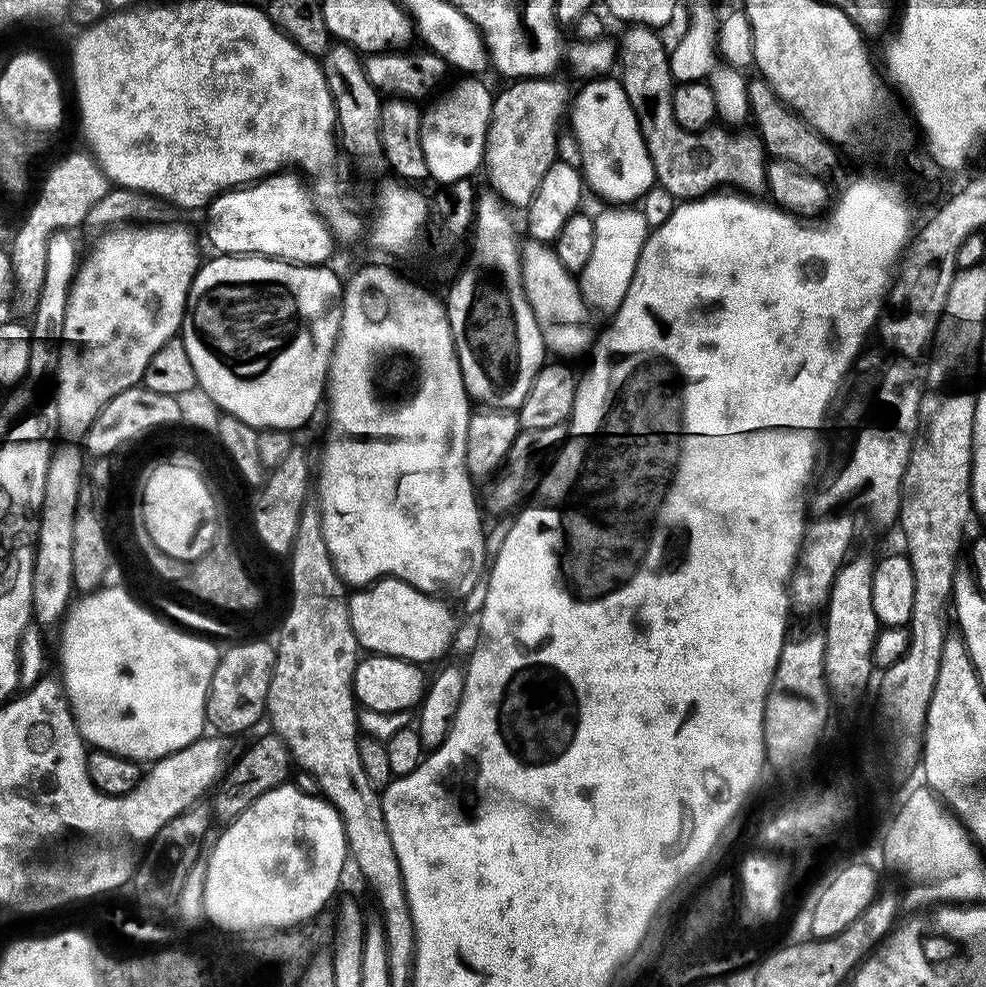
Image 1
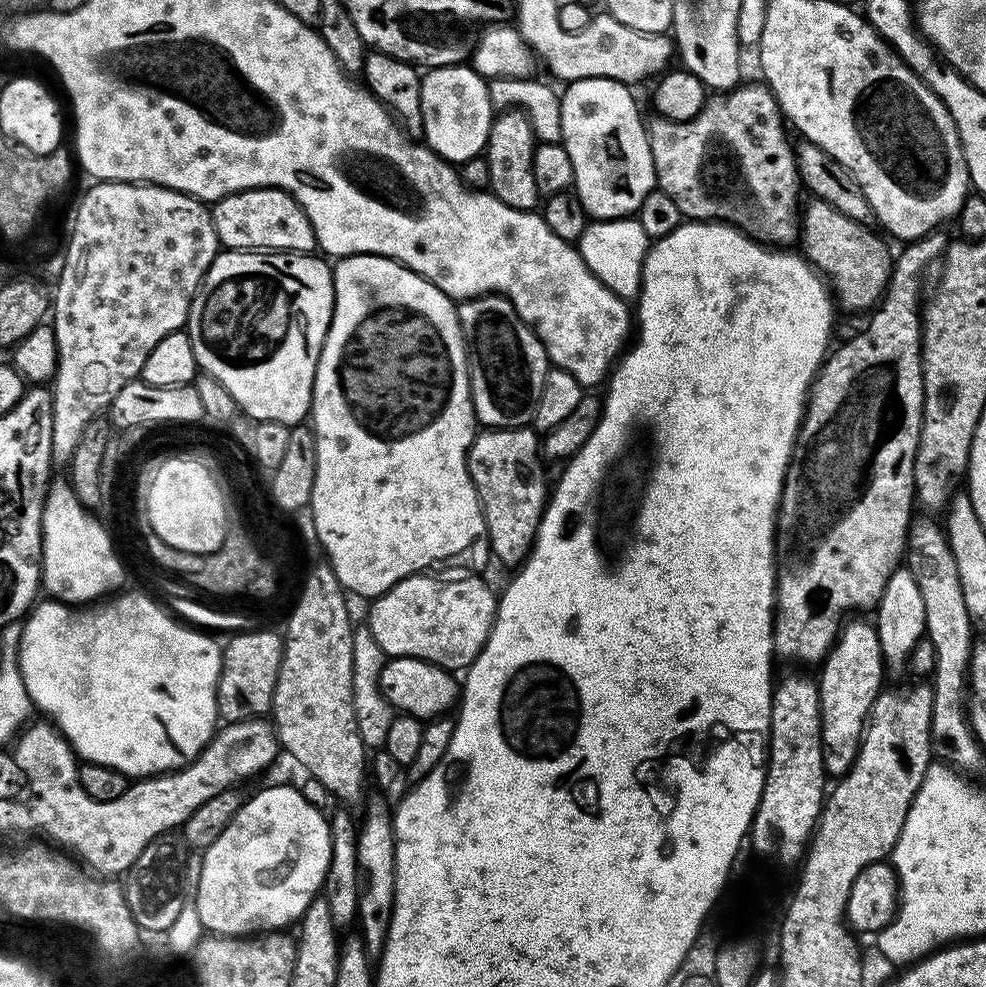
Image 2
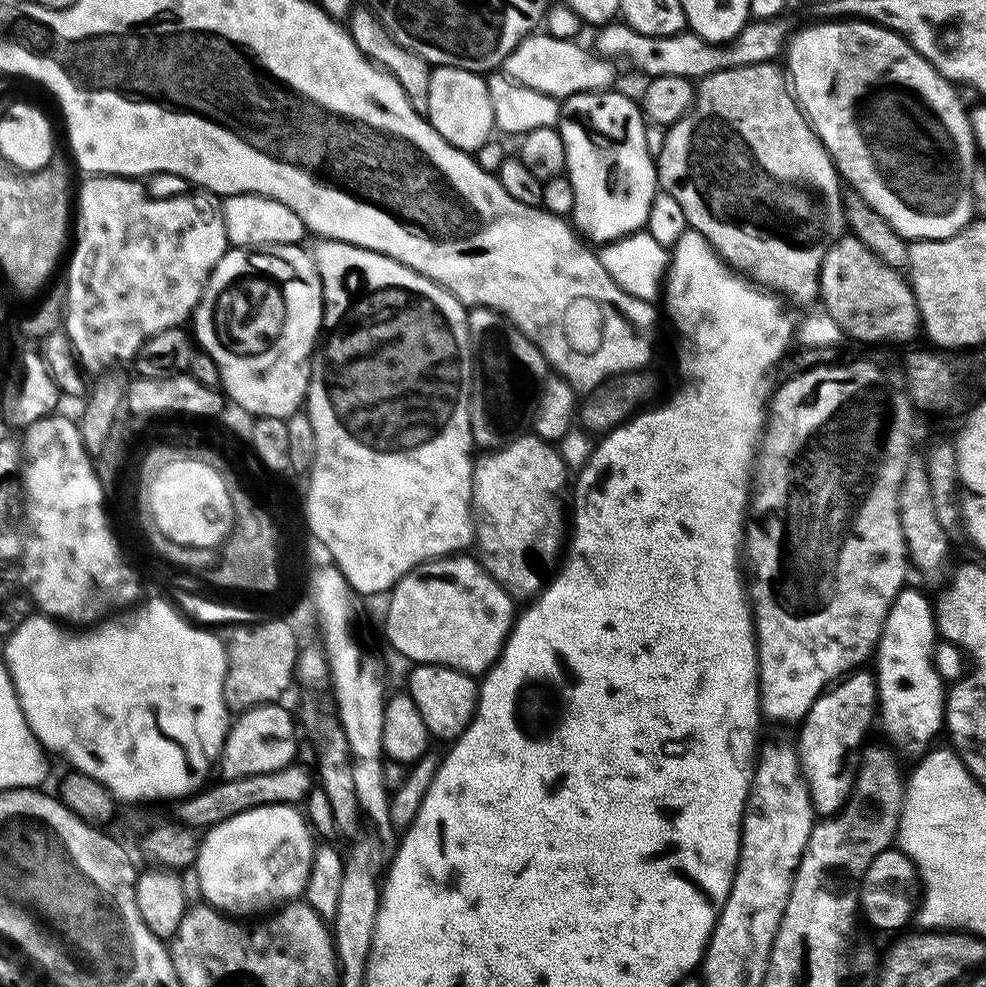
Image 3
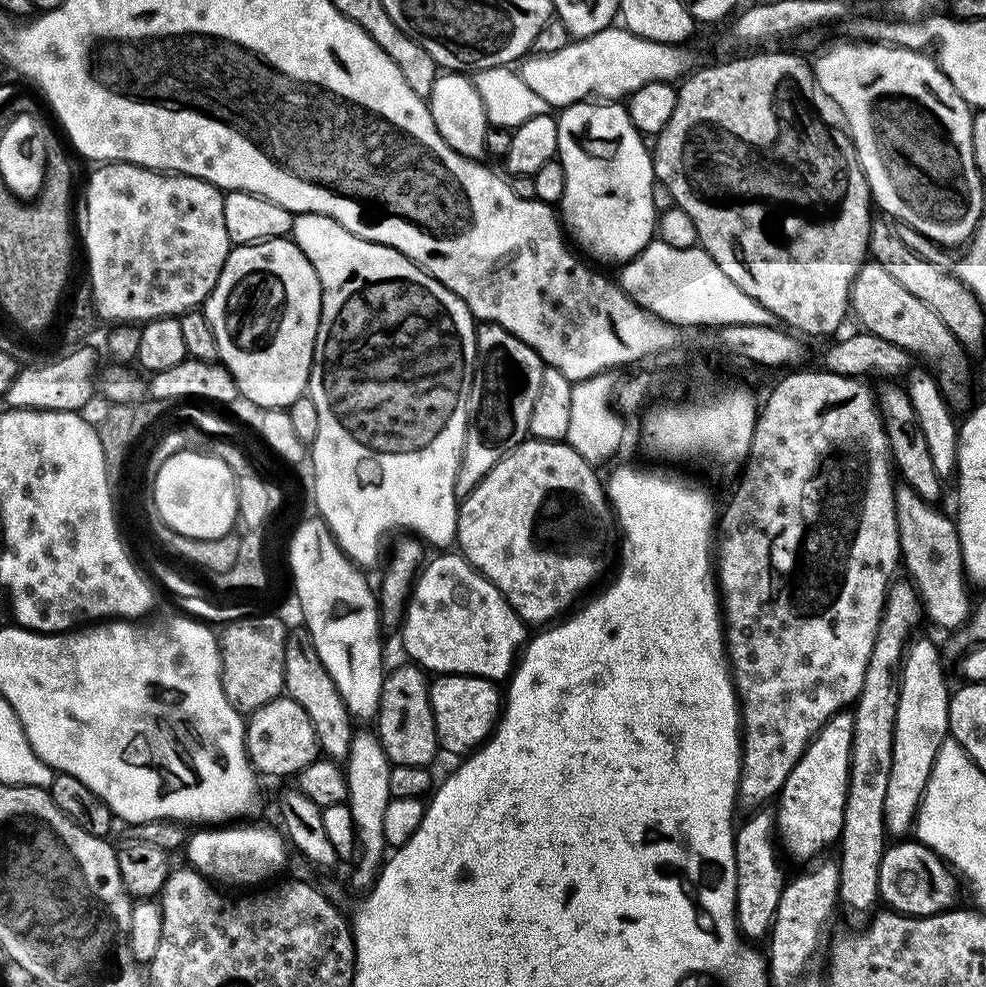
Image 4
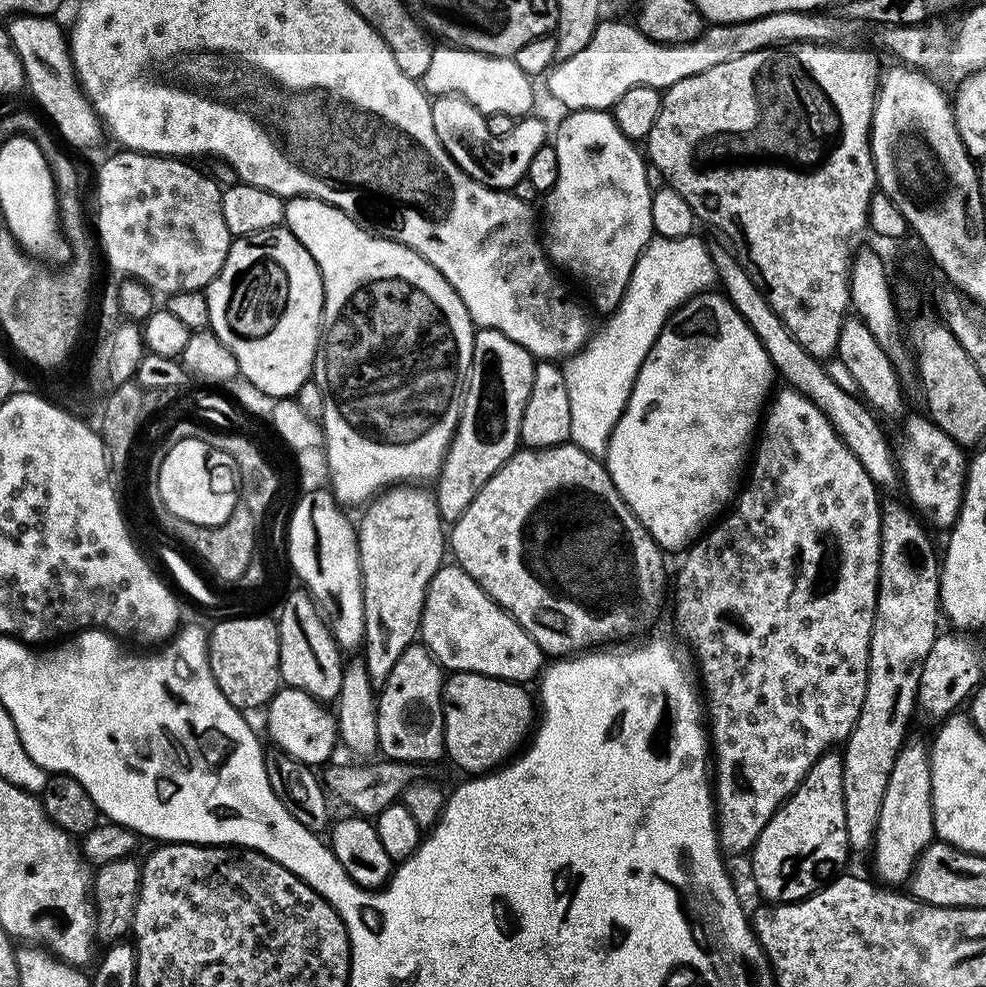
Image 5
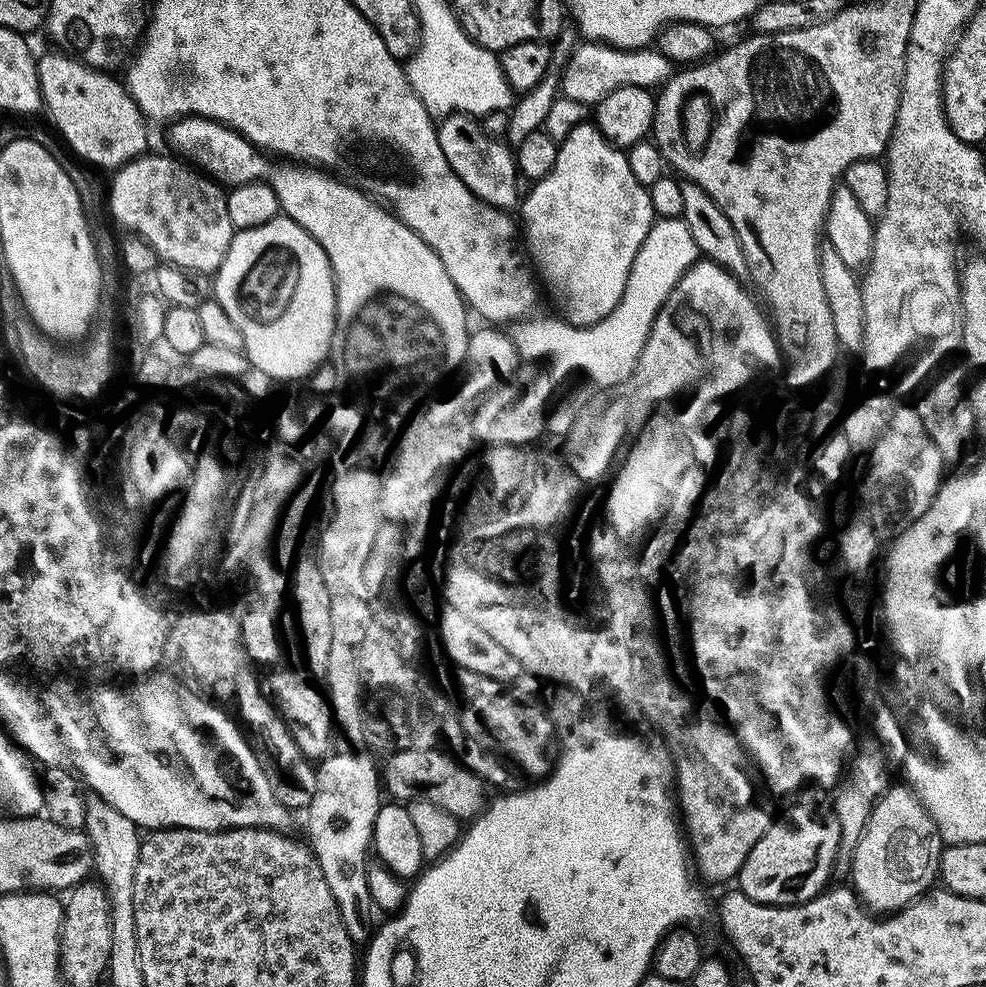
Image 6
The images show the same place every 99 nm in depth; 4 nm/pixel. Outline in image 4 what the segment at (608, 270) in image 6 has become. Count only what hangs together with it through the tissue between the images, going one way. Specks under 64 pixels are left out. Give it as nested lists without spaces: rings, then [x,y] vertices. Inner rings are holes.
[[[581,102],[578,104],[569,104],[567,108],[563,109],[556,116],[556,125],[558,126],[558,146],[556,147],[556,151],[562,170],[566,170],[566,190],[560,199],[558,212],[562,217],[562,224],[566,229],[567,235],[571,237],[574,244],[574,239],[576,239],[577,245],[575,244],[575,247],[581,253],[589,252],[596,260],[605,260],[608,264],[616,264],[615,266],[620,266],[629,260],[633,260],[646,245],[653,243],[654,233],[658,228],[658,207],[656,208],[656,200],[652,197],[652,184],[654,188],[652,153],[649,145],[644,145],[646,143],[645,137],[634,126],[634,122],[630,122],[628,109],[620,102]]]

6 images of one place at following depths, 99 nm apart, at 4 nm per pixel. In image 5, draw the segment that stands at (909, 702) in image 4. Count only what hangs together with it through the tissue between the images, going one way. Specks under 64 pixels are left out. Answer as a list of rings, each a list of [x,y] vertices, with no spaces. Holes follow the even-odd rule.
[[[905,739],[898,758],[894,758],[894,770],[890,770],[890,782],[886,782],[882,814],[878,814],[876,837],[870,849],[872,868],[877,876],[875,879],[888,886],[904,886],[909,883],[912,872],[916,869],[916,860],[936,836],[932,813],[930,748],[927,743],[912,739]]]

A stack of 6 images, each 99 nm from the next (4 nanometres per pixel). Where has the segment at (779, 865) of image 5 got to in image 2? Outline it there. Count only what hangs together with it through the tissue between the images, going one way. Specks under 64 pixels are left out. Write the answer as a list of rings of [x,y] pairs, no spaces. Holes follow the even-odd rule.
[[[852,618],[841,627],[840,635],[823,661],[820,689],[820,725],[822,726],[822,758],[829,777],[843,778],[854,766],[864,729],[872,715],[874,702],[881,695],[880,683],[886,673],[884,651],[875,623]],[[852,620],[852,621],[851,621]]]

